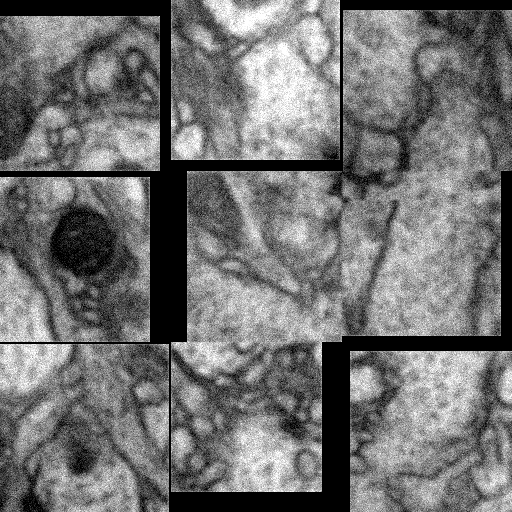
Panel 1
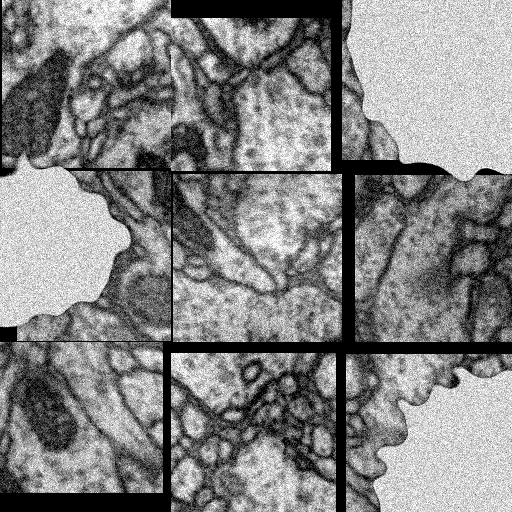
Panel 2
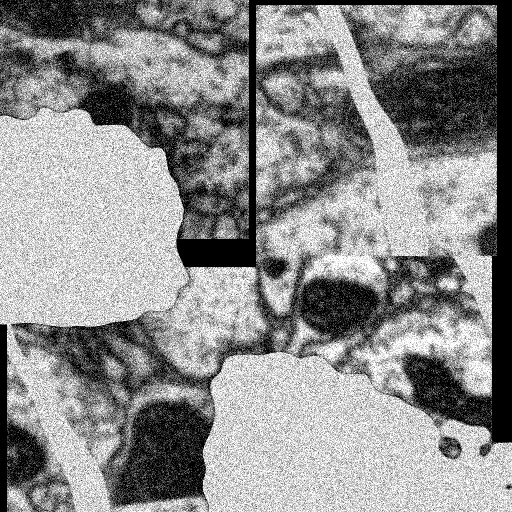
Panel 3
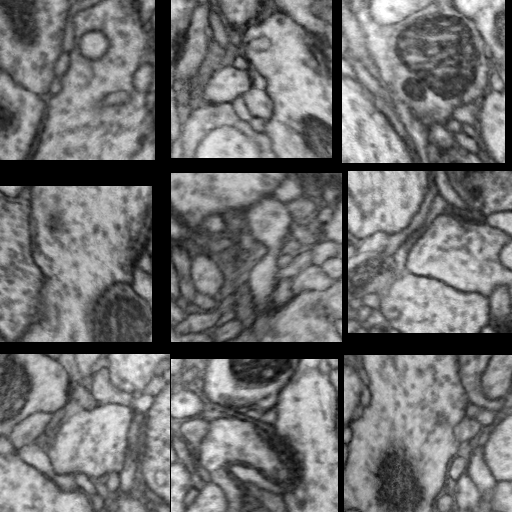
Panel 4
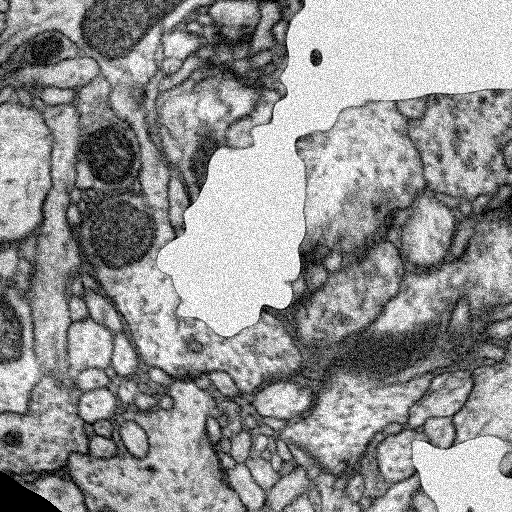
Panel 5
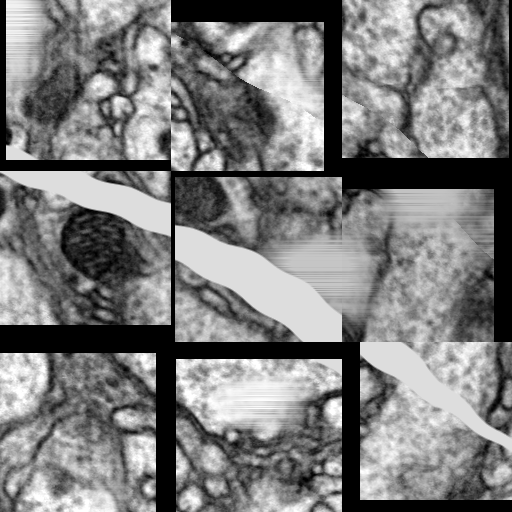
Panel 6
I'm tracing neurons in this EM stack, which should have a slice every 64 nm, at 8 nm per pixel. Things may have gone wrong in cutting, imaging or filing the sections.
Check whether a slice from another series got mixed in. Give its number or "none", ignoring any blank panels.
3

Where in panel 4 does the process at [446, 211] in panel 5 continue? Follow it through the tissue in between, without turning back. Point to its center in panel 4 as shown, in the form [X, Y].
[8, 121]

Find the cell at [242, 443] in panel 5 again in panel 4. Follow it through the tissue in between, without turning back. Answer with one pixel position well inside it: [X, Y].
[335, 267]

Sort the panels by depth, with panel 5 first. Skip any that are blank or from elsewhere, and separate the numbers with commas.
5, 2, 1, 6, 4

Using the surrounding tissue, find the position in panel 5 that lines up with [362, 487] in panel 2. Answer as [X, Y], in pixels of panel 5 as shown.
[249, 496]

